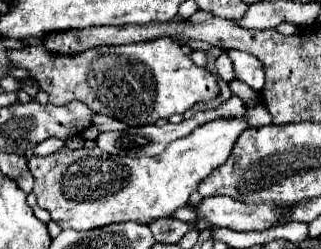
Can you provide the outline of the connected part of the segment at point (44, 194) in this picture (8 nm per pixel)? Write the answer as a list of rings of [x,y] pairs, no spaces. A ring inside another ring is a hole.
[[[245,117],[241,119],[217,119],[209,121],[205,125],[199,125],[189,133],[185,139],[173,141],[161,155],[155,157],[113,157],[99,147],[93,149],[61,149],[57,153],[37,157],[33,155],[29,159],[29,171],[33,165],[33,177],[35,177],[35,187],[33,193],[37,195],[39,207],[47,209],[51,213],[51,219],[61,227],[61,229],[75,229],[75,231],[87,231],[95,227],[105,227],[113,223],[125,223],[125,221],[137,221],[137,223],[151,223],[159,217],[171,217],[179,207],[185,207],[189,203],[189,195],[197,191],[199,183],[225,159],[229,157],[237,137],[247,129]]]

